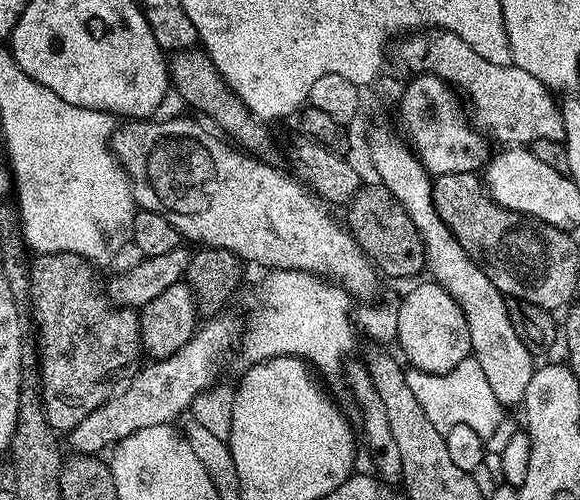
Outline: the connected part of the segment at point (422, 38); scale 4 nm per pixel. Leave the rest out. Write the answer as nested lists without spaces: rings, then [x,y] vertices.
[[[432,29],[430,32],[415,32],[407,37],[411,36],[412,38],[405,39],[399,46],[400,60],[411,69],[411,72],[436,74],[457,88],[463,98],[465,96],[471,101],[469,114],[480,131],[488,135],[491,133],[497,141],[503,142],[501,144],[530,144],[533,140],[545,140],[546,138],[558,142],[562,139],[563,121],[559,115],[560,103],[545,83],[537,80],[537,76],[529,76],[525,68],[517,68],[513,64],[509,66],[489,64],[489,60],[477,56],[477,52],[469,48],[469,44],[465,44],[456,34],[450,34],[447,30]]]

